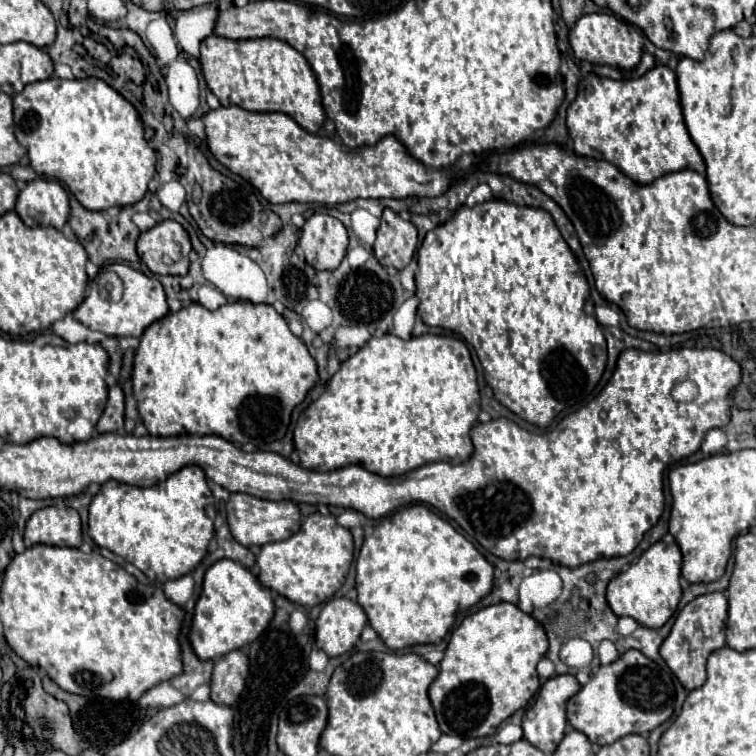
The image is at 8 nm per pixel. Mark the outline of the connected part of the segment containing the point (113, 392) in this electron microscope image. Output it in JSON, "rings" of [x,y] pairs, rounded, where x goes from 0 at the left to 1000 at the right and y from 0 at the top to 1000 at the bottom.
{"rings":[[[147,512],[142,538],[139,538],[139,544],[128,560],[128,570],[131,573],[163,570],[163,538],[165,538],[165,525],[163,525],[160,512]]]}

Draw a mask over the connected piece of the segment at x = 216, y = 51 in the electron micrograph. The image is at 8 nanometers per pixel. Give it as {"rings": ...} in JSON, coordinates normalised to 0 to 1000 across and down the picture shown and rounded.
{"rings":[[[279,46],[266,60],[266,94],[274,115],[295,142],[313,139],[327,147],[372,147],[388,155],[403,173],[419,176],[430,160],[422,110],[406,78],[369,52],[298,52]]]}

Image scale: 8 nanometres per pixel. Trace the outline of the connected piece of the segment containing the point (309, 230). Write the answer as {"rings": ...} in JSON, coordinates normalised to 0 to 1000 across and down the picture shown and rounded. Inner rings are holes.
{"rings":[[[438,284],[409,287],[396,311],[396,327],[414,356],[446,356],[459,324],[456,298]]]}

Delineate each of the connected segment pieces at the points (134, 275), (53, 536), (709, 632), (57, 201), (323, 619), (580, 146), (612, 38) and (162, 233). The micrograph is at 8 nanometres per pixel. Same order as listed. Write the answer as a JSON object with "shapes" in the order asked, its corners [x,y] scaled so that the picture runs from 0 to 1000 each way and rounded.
{"shapes":[[[[149,348],[149,351],[142,351],[144,358],[152,358],[160,372],[165,374],[165,388],[163,388],[163,396],[157,401],[147,401],[147,398],[136,398],[128,388],[128,380],[120,377],[118,382],[118,390],[112,393],[112,398],[97,411],[97,419],[110,427],[112,433],[123,435],[123,438],[134,438],[139,443],[147,443],[147,446],[187,446],[189,438],[208,422],[213,422],[216,417],[224,414],[224,406],[221,406],[221,396],[218,396],[218,388],[216,388],[216,377],[210,377],[210,372],[168,353],[168,351],[160,351],[160,348]]],[[[60,671],[41,681],[33,697],[33,721],[75,721],[75,724],[107,724],[107,687],[99,673],[91,671]]],[[[954,782],[927,787],[898,808],[885,843],[874,853],[874,869],[909,914],[917,914],[933,903],[935,869],[940,866],[940,861],[959,856],[959,821],[962,821],[962,787]]],[[[46,237],[46,239],[36,242],[28,250],[28,255],[22,261],[20,279],[30,290],[30,295],[38,298],[38,300],[62,300],[62,298],[67,298],[73,303],[81,303],[91,290],[94,271],[91,271],[91,258],[89,258],[89,253],[83,250],[83,245],[78,239]]],[[[459,790],[435,792],[419,819],[419,856],[435,869],[454,866],[472,851],[483,827],[485,813],[475,798]]],[[[866,86],[853,99],[835,107],[811,107],[803,102],[790,102],[787,97],[774,97],[766,110],[766,123],[750,144],[750,171],[763,205],[800,210],[848,245],[909,221],[922,229],[933,229],[933,213],[903,160],[893,94],[882,86]]],[[[782,17],[776,22],[769,22],[753,44],[753,57],[763,78],[787,86],[808,86],[821,93],[836,93],[837,89],[843,89],[851,73],[849,42],[840,33],[806,17]]],[[[226,290],[189,306],[181,319],[187,345],[208,364],[247,364],[253,329],[250,308]]]]}

